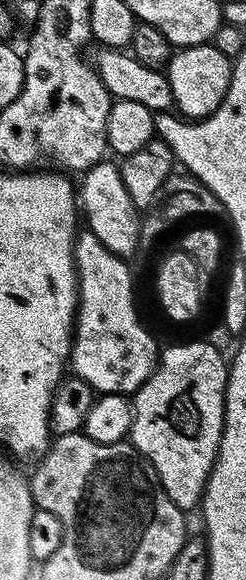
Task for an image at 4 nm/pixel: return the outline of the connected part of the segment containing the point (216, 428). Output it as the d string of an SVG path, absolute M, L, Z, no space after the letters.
M190 340L187 344L174 344L171 348L163 347L158 358L158 367L154 369L154 373L148 378L148 382L144 382L144 386L140 386L137 392L133 393L132 396L134 421L130 427L129 439L132 441L134 447L138 449L138 453L146 457L146 461L156 470L158 480L164 486L168 498L172 498L172 502L176 502L176 506L183 510L191 510L190 508L197 509L199 505L201 505L206 483L210 477L211 470L214 469L214 459L218 453L218 447L220 446L222 423L224 422L224 414L226 413L227 375L227 357L222 357L222 352L216 345L209 344L206 340Z

